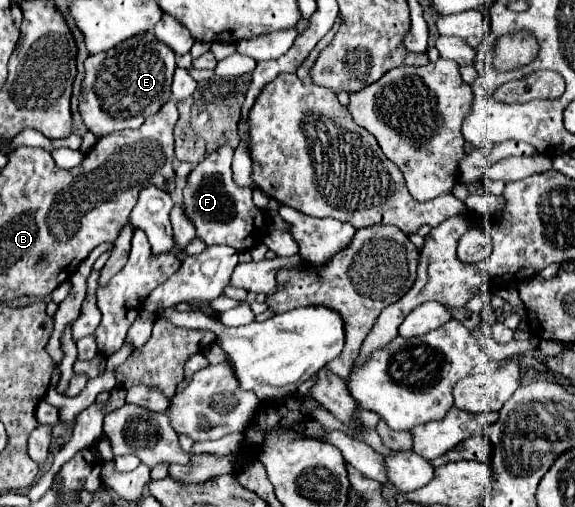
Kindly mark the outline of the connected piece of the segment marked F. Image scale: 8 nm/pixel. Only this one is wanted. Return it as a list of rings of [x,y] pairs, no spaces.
[[[222,145],[214,153],[206,155],[202,163],[198,163],[184,187],[184,201],[182,209],[184,215],[194,223],[196,237],[202,239],[208,247],[210,245],[230,245],[238,251],[246,251],[246,237],[254,237],[262,233],[264,227],[264,213],[260,213],[260,221],[256,213],[260,211],[252,203],[252,187],[240,187],[232,179],[232,155],[234,149],[230,145]]]

